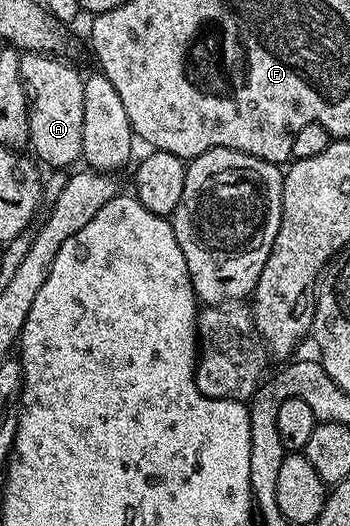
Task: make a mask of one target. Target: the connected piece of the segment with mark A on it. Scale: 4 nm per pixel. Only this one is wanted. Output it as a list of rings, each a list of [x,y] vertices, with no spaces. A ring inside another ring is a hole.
[[[28,53],[21,56],[21,79],[27,88],[29,107],[30,148],[44,166],[63,171],[83,156],[81,123],[83,122],[84,74],[78,73],[67,61],[49,53]]]

